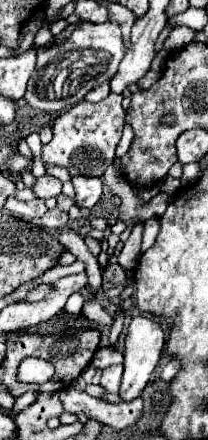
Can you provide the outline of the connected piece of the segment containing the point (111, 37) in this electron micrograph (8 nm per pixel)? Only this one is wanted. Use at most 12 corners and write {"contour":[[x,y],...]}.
{"contour":[[121,24],[39,48],[25,100],[59,114],[117,74]]}

